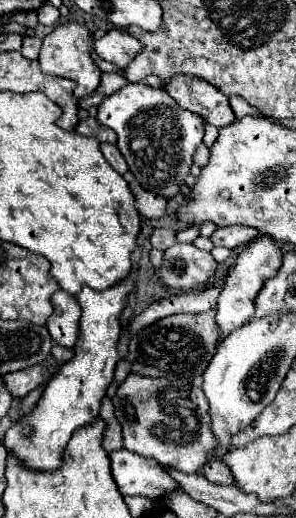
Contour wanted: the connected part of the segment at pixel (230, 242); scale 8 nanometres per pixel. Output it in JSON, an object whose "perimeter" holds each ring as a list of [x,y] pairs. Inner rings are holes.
{"perimeter":[[[231,225],[231,227],[219,227],[211,241],[213,245],[221,245],[221,247],[227,247],[227,249],[237,249],[237,247],[243,247],[243,245],[249,245],[255,237],[259,235],[257,229],[253,227],[245,227],[245,225]]]}

